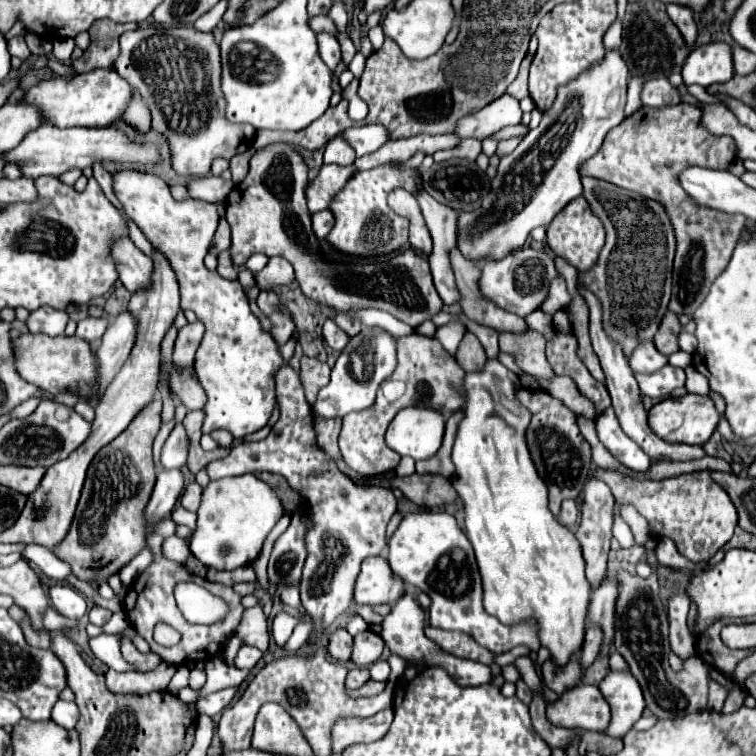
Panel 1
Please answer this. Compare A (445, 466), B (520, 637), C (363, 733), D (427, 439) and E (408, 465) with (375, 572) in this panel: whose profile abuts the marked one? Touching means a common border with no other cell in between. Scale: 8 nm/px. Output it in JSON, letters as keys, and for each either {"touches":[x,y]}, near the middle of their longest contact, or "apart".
{"A":"apart","B":{"touches":[392,570]},"C":"apart","D":"apart","E":"apart"}

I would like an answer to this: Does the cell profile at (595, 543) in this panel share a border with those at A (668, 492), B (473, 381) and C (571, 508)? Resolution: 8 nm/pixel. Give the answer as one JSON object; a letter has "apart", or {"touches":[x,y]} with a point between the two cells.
{"A":{"touches":[606,484]},"B":{"touches":[584,561]},"C":{"touches":[579,514]}}

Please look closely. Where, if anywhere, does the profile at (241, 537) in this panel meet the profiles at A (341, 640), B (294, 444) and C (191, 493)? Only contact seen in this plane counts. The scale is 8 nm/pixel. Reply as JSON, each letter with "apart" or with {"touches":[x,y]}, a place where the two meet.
{"A":"apart","B":{"touches":[232,476]},"C":{"touches":[200,499]}}

